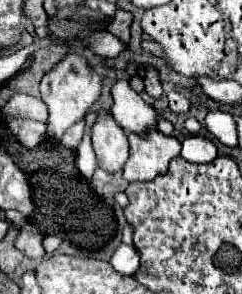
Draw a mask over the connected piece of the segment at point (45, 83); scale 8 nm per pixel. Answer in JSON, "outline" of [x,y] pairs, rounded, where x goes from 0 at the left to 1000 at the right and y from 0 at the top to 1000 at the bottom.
{"outline":[[[281,180],[264,201],[248,201],[207,241],[182,248],[165,282],[174,344],[198,357],[198,459],[215,473],[248,473],[256,452],[306,425],[314,412],[339,412],[364,364],[380,364],[421,310],[421,262],[364,221],[364,207],[339,187]]]}

